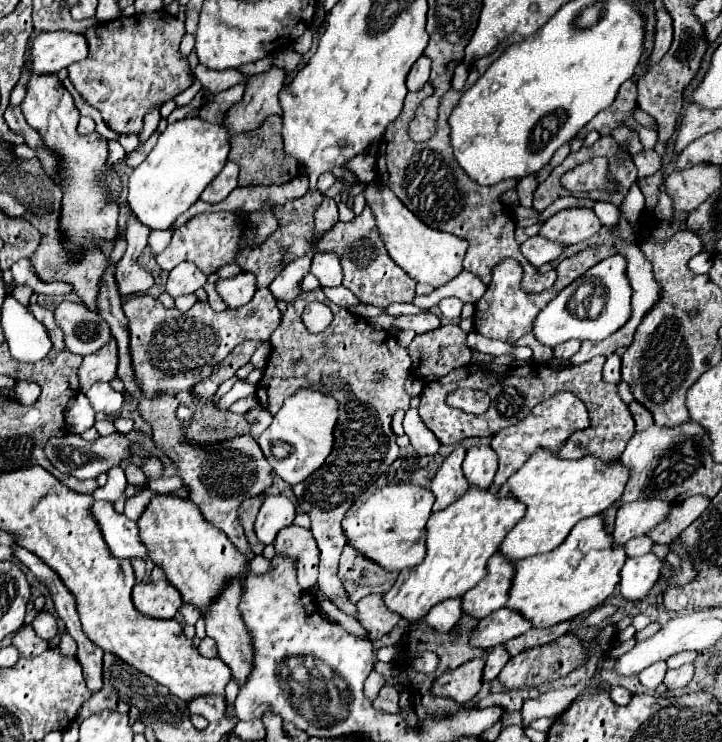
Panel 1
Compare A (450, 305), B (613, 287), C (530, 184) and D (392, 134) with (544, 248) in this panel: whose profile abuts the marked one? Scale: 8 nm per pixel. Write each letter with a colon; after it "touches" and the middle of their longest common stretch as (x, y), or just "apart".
A: apart
B: apart
C: apart
D: touches (525, 258)

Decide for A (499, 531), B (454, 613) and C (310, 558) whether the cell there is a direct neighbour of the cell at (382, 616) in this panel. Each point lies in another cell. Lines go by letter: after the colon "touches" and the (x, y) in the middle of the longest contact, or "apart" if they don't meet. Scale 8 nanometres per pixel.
A: touches (389, 608)
B: apart
C: apart

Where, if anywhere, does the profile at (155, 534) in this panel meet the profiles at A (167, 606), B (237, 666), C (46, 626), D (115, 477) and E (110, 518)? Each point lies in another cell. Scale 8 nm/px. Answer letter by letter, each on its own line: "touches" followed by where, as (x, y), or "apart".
A: touches (176, 588)
B: touches (223, 591)
C: apart
D: apart
E: touches (142, 541)

